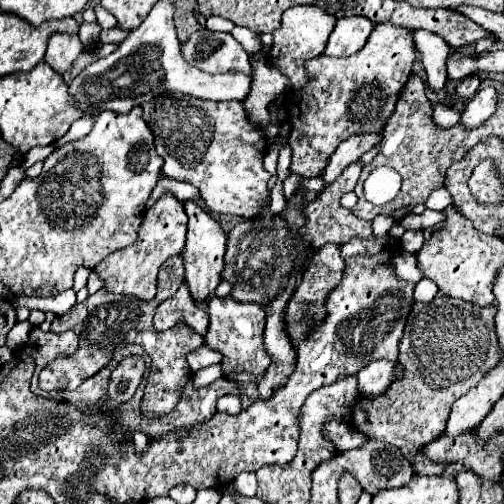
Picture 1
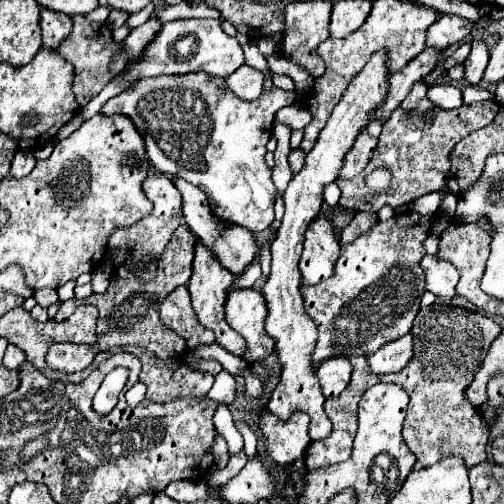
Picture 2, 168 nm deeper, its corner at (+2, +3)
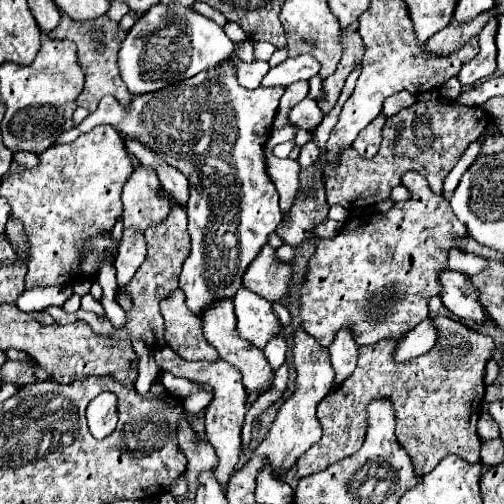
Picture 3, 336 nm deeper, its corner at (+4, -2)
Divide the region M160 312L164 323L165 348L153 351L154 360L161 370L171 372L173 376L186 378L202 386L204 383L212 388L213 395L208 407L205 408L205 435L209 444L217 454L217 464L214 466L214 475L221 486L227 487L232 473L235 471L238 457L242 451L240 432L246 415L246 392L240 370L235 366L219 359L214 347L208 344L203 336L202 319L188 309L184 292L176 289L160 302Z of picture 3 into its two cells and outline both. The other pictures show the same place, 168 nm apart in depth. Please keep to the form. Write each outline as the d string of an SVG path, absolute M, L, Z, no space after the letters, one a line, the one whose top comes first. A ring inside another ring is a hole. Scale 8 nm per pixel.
M176 289L160 302L166 346L188 362L219 359L214 347L203 336L202 319L188 309L184 292Z
M165 346L153 351L154 360L157 366L161 370L171 372L173 376L180 378L186 378L194 383L202 386L204 383L208 384L212 388L213 395L208 407L205 408L205 435L209 439L209 444L214 447L214 451L217 454L217 464L214 466L214 475L219 480L221 486L227 487L232 473L235 471L238 457L242 451L242 438L240 438L240 432L245 421L246 415L246 392L243 386L243 379L240 370L237 370L235 366L225 362L222 359L216 359L216 361L197 361L188 362L183 360L174 352Z

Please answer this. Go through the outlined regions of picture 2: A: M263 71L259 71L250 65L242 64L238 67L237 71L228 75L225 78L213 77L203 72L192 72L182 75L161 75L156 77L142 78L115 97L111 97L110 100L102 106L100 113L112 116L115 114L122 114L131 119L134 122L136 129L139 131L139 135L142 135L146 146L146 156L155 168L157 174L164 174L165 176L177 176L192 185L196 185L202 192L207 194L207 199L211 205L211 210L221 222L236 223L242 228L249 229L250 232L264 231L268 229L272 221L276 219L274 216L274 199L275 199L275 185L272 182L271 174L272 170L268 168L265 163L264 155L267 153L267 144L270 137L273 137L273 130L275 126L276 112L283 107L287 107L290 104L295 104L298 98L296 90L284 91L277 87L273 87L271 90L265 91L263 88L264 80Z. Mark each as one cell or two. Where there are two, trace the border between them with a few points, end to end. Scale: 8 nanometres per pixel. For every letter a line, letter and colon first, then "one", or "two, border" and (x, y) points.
A: two, border (223, 78), (222, 82), (240, 98), (245, 100), (254, 99), (264, 91)

